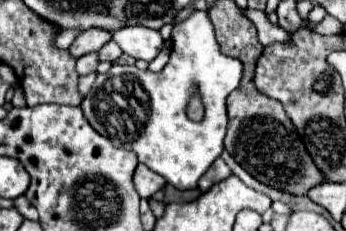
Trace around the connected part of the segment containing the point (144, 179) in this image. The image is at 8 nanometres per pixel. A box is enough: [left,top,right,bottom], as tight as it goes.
[134,164,166,198]

